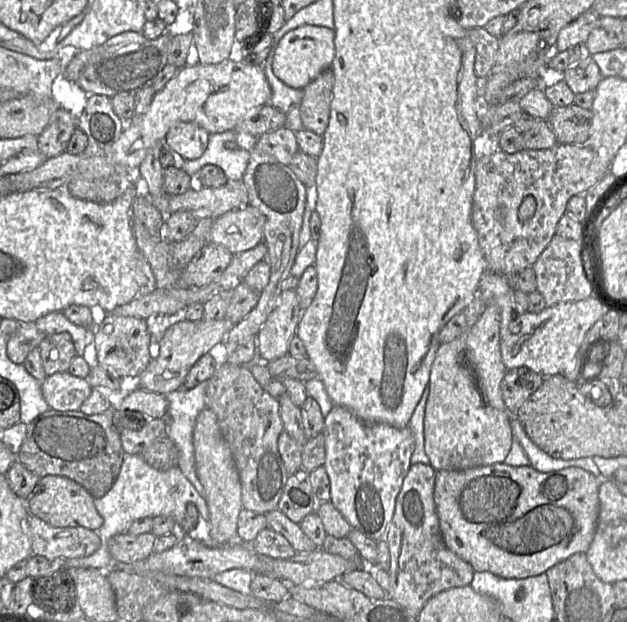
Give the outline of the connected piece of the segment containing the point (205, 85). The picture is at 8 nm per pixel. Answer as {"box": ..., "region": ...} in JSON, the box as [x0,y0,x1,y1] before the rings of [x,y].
{"box":[102,56,272,168],"region":[[[236,56],[219,64],[188,65],[178,70],[176,75],[157,92],[148,109],[139,116],[134,116],[129,126],[122,131],[120,137],[108,149],[102,149],[108,161],[125,167],[139,168],[148,150],[158,142],[164,142],[168,130],[177,122],[193,122],[207,130],[210,134],[235,130],[236,126],[250,112],[269,103],[272,90],[263,67],[250,65]]]}

